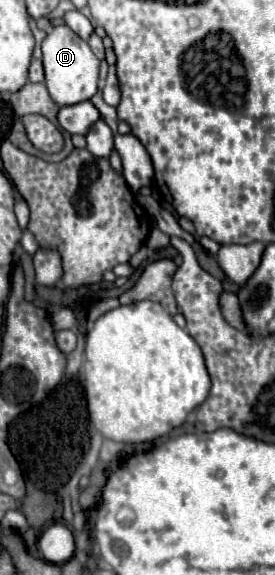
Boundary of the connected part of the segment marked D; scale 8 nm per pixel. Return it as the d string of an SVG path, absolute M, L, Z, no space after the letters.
M56 25L42 41L42 63L46 73L46 87L54 103L60 107L76 105L90 99L98 91L98 65L100 59L92 53L88 43L80 39L68 25Z

